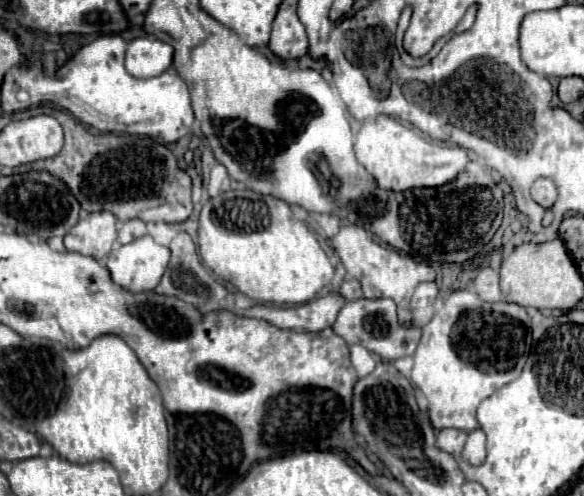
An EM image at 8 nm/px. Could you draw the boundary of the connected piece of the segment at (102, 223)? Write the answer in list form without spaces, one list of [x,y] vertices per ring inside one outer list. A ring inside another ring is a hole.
[[[99,211],[99,213],[91,213],[87,219],[81,219],[65,235],[65,249],[87,255],[87,257],[93,257],[97,261],[103,261],[109,255],[115,239],[117,239],[117,217],[113,213],[109,213],[109,211]]]

